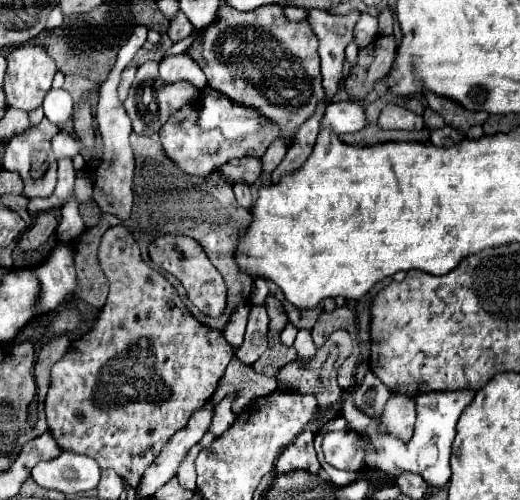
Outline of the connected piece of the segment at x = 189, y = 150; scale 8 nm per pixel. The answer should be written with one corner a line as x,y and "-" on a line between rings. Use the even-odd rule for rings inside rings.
198,103
182,107
176,115
172,115
166,125
162,125
162,129
158,131
162,147
168,155
168,159
186,175
194,175
200,179
206,179
208,173
216,171
220,165
228,163
234,159
236,155
236,143
226,141
218,131
212,133
202,133
194,123
196,123
196,113
198,113
-
184,121
184,123
178,123

